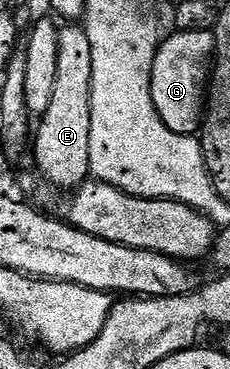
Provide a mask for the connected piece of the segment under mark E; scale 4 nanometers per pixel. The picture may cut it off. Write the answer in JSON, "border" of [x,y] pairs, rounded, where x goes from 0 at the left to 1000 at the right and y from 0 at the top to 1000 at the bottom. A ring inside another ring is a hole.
{"border":[[[348,68],[261,73],[252,100],[252,201],[235,217],[235,263],[217,295],[170,314],[174,347],[148,355],[148,409],[157,398],[157,453],[170,482],[226,507],[352,507],[391,474],[391,295],[400,293],[400,211],[409,209],[409,141],[391,133],[383,87]]]}

